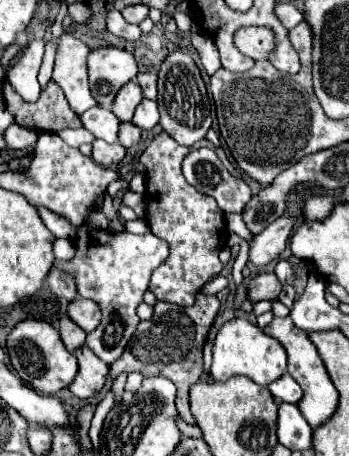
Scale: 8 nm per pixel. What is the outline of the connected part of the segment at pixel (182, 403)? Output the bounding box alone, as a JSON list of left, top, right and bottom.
[110,293,218,425]

